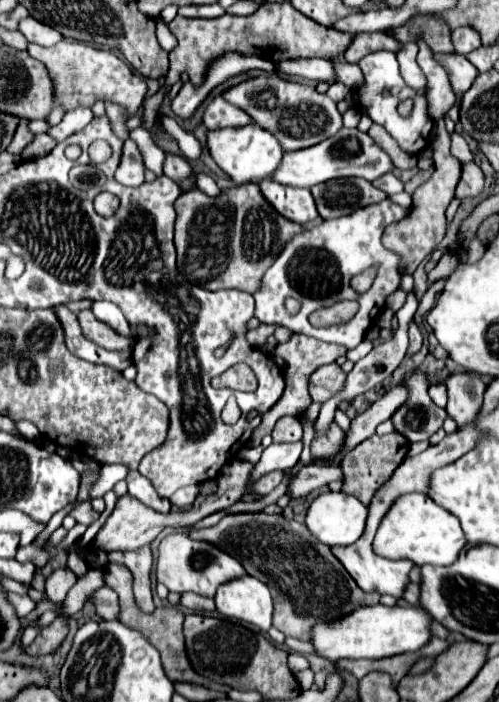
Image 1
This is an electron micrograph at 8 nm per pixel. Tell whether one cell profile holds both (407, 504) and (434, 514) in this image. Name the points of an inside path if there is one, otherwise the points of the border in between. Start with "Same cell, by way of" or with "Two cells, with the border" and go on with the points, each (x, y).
Same cell, by way of (418, 510)

